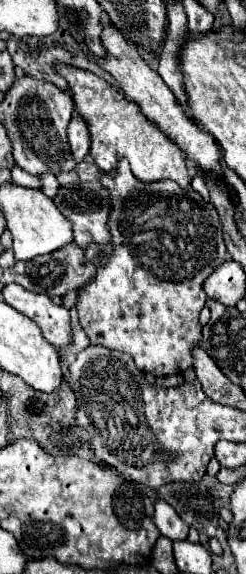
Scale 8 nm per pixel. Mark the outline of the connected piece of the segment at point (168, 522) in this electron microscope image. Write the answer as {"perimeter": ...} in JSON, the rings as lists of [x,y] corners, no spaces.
{"perimeter":[[[157,502],[155,504],[155,514],[153,514],[153,522],[159,528],[159,532],[169,538],[169,540],[187,540],[189,534],[189,526],[177,516],[177,512],[173,510],[173,506],[169,506],[167,502]]]}

